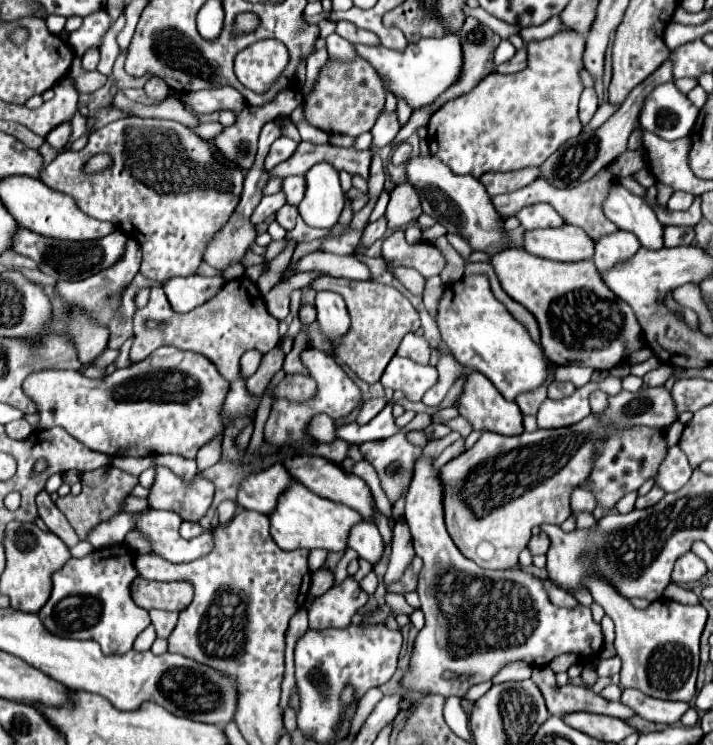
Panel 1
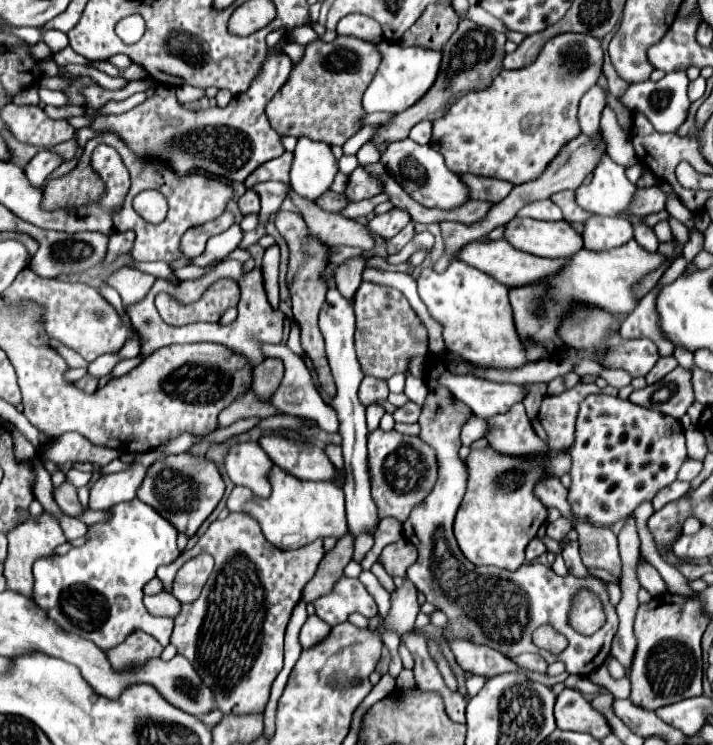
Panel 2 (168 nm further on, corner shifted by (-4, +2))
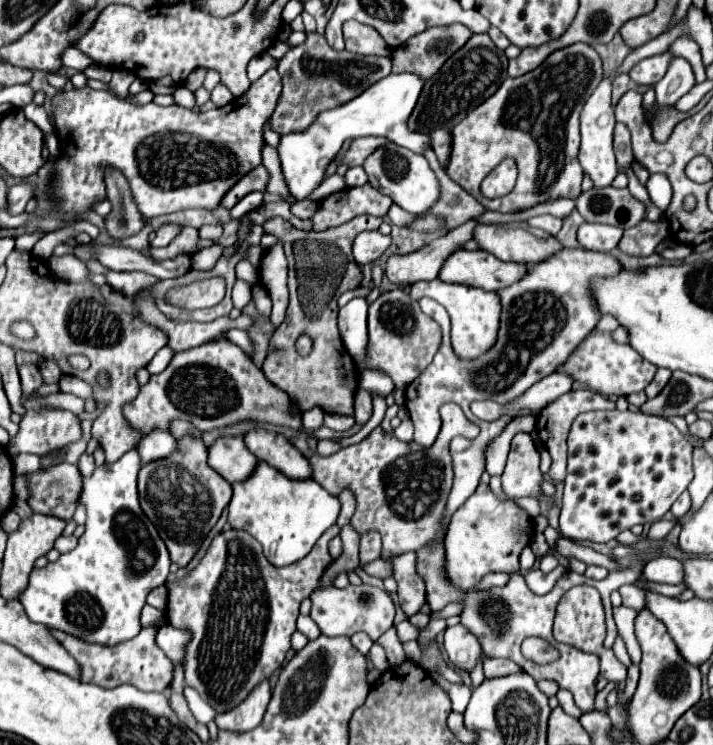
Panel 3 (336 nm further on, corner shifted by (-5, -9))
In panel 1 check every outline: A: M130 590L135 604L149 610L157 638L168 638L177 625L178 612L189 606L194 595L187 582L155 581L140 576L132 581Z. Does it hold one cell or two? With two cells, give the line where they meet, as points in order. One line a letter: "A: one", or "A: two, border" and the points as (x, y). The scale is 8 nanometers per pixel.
A: two, border (149, 610), (156, 608), (177, 612)

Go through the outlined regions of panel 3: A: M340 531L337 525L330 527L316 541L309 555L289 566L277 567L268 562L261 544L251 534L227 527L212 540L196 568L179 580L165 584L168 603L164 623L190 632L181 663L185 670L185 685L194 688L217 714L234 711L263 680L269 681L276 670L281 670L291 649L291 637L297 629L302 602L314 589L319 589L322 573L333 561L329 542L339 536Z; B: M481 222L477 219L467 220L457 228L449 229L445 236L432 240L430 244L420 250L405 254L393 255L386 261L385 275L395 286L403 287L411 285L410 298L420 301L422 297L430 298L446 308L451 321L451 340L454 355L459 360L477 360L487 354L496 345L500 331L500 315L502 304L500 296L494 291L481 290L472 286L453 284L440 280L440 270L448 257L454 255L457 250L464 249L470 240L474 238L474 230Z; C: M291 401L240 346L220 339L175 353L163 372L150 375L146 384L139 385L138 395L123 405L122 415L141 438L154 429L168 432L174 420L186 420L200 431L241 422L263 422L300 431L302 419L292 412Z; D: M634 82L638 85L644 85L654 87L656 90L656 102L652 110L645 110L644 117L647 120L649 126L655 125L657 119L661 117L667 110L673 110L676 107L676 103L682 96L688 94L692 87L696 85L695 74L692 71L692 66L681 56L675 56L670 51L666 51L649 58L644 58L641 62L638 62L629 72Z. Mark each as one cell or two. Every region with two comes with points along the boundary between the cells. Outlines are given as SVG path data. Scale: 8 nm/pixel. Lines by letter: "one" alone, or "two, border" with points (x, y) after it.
A: one
B: two, border (437, 278), (422, 279), (410, 284)
C: one
D: two, border (676, 56), (670, 62), (664, 75), (654, 86)

